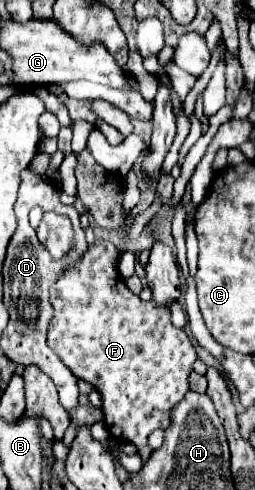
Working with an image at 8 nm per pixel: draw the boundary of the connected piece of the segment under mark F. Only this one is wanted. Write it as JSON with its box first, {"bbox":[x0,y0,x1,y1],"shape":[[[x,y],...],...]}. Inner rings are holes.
{"bbox":[47,239,197,463],"shape":[[[97,239],[93,245],[89,245],[85,257],[59,277],[49,295],[55,315],[51,319],[47,343],[79,379],[91,383],[99,391],[109,435],[115,441],[129,441],[137,445],[145,463],[151,455],[147,437],[155,429],[167,429],[167,425],[171,425],[171,409],[189,391],[187,379],[193,371],[197,355],[185,329],[171,325],[169,309],[159,309],[155,301],[143,301],[123,283],[117,271],[117,257],[119,251],[113,243]]]}

